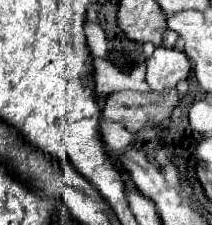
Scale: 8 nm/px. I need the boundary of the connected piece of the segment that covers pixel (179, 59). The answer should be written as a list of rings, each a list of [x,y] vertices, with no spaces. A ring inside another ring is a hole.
[[[156,47],[152,57],[148,59],[146,81],[152,91],[164,93],[174,89],[180,81],[188,79],[192,67],[188,55],[174,47]]]

